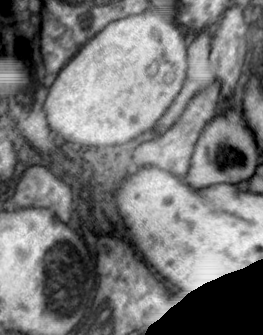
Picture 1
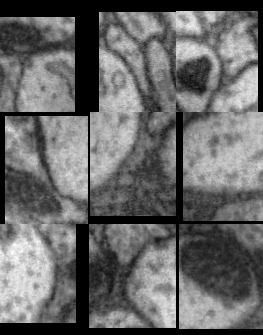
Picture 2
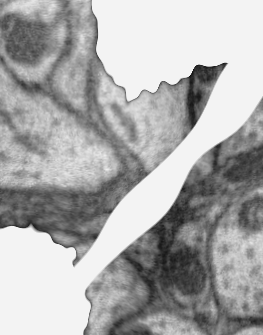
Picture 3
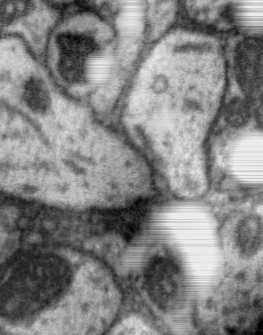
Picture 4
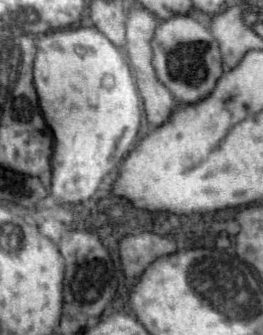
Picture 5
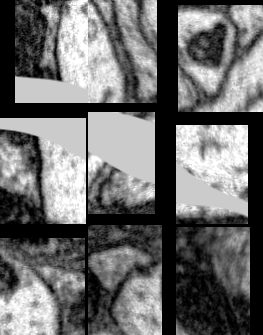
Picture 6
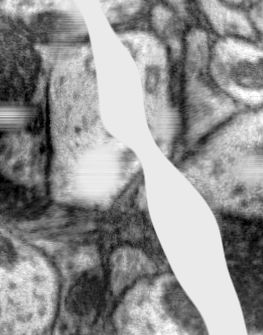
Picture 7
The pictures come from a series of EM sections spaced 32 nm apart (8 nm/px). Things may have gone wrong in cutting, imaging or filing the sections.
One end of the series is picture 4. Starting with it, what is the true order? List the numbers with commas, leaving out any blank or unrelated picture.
4, 5, 3, 7, 6, 2, 1

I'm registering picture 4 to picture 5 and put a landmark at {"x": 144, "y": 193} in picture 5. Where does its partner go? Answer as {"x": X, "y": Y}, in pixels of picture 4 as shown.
{"x": 116, "y": 191}

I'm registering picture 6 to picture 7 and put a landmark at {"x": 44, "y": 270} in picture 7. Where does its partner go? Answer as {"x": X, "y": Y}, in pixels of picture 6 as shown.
{"x": 42, "y": 294}

